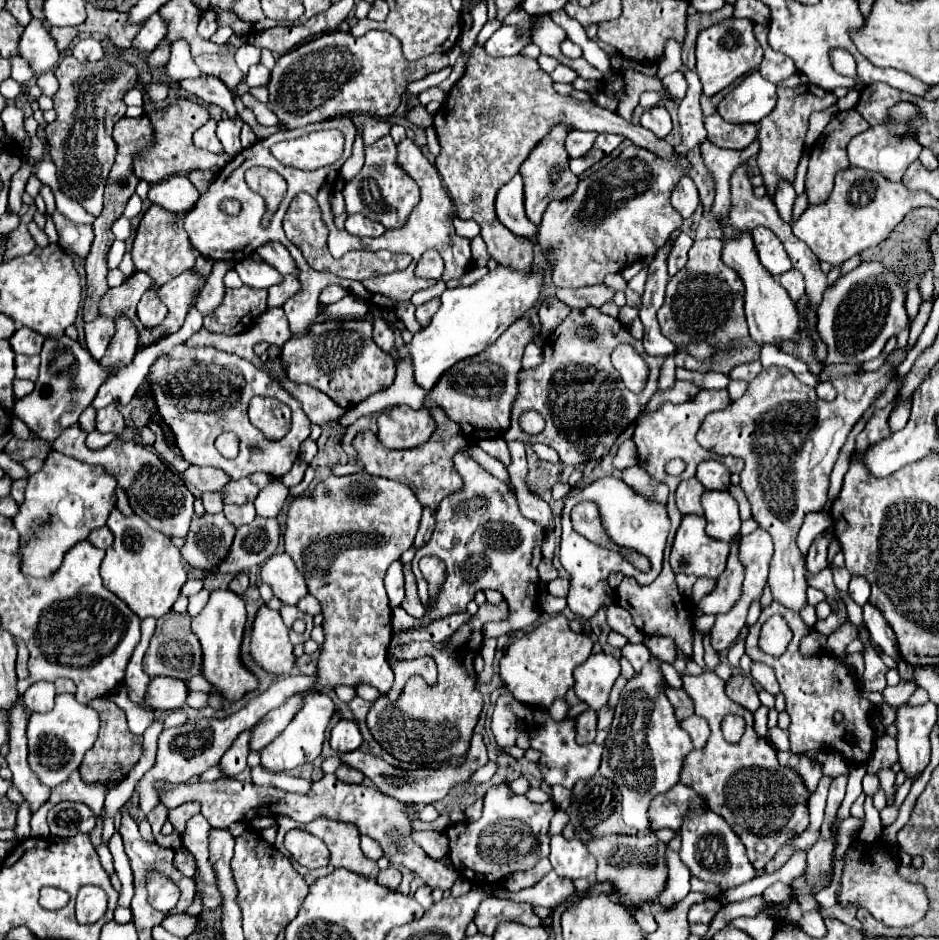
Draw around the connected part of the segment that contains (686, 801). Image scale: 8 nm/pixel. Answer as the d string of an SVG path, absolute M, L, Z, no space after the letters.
M676 784L672 790L656 796L650 806L648 806L648 818L650 818L650 828L660 830L660 828L670 828L678 830L682 824L680 818L680 808L688 810L690 806L700 806L704 800L688 786Z

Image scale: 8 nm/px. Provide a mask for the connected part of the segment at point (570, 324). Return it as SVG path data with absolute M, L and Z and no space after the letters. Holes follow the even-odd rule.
M592 306L584 310L572 310L570 316L550 334L550 338L546 338L544 364L534 370L518 372L518 396L512 406L512 422L504 438L508 442L542 442L558 452L560 462L572 466L606 456L624 428L628 428L638 418L638 406L642 412L652 394L658 390L658 372L664 362L662 356L646 354L646 362L650 366L648 386L644 388L644 394L632 394L624 386L624 382L620 382L620 374L610 362L610 354L620 342L630 342L640 354L646 354L642 342L636 338L632 340L630 332L622 328L616 318L610 318ZM584 326L590 326L594 330L594 340L578 338L578 330ZM524 410L536 410L542 414L542 418L546 420L544 432L536 436L520 432L518 416Z

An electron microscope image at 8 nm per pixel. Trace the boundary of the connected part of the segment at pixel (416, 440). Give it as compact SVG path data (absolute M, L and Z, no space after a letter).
M394 406L378 416L378 438L388 448L416 448L424 444L434 430L428 408L412 410L408 406Z

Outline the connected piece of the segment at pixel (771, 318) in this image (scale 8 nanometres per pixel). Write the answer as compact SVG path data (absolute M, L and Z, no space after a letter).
M728 214L722 216L718 220L722 232L724 232L724 250L722 250L722 262L726 266L730 266L732 270L736 270L736 274L742 278L746 294L744 294L744 308L746 308L746 318L748 318L748 326L750 326L750 336L762 346L764 342L770 342L774 346L778 346L782 340L792 340L796 338L796 330L798 330L798 318L796 318L796 306L790 300L786 288L772 278L772 274L768 274L768 270L764 270L758 262L758 254L754 250L754 242L752 242L752 234L750 230L738 232L732 230L730 226L730 218Z

